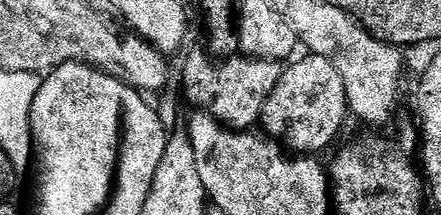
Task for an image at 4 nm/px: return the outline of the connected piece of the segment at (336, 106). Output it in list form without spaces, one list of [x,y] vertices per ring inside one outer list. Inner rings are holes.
[[[309,54],[303,57],[303,60],[295,59],[295,64],[283,71],[276,90],[272,90],[264,106],[260,124],[271,137],[286,136],[284,144],[291,153],[318,154],[314,152],[328,147],[337,138],[348,117],[344,78],[340,78],[328,58]]]

